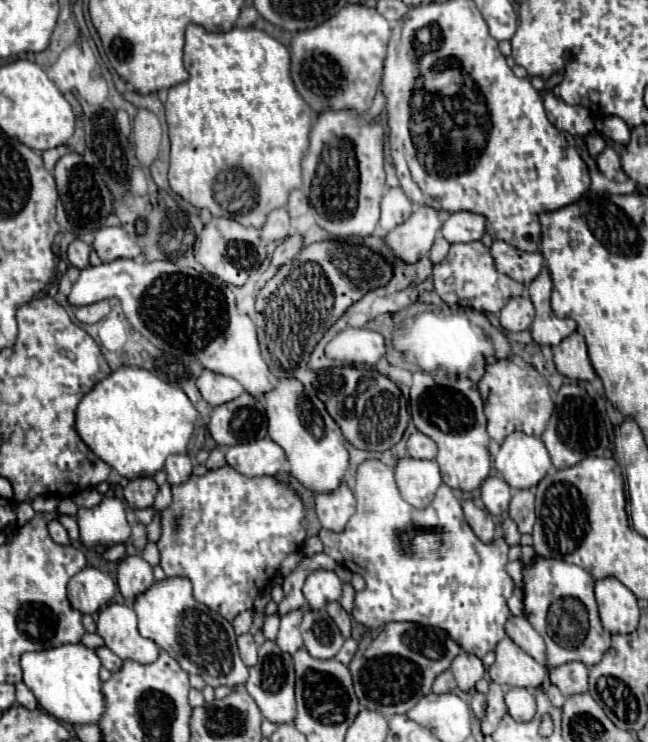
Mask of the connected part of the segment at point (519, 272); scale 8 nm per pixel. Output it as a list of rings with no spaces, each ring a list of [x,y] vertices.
[[[495,241],[491,245],[491,253],[495,257],[497,269],[523,285],[529,285],[545,265],[541,251],[525,253],[525,251],[519,251],[505,241]]]

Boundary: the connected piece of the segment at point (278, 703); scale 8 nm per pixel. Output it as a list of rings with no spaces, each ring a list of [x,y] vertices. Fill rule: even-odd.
[[[265,641],[259,647],[259,661],[257,665],[249,667],[249,679],[245,683],[249,695],[259,705],[265,719],[281,725],[281,723],[293,723],[295,719],[295,673],[293,673],[293,661],[291,655],[281,651],[275,641]]]

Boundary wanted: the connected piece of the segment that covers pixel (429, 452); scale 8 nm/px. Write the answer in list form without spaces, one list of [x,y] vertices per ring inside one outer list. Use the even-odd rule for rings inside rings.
[[[415,431],[407,441],[407,451],[415,459],[435,459],[437,445],[433,443],[433,439],[423,435],[421,431]]]

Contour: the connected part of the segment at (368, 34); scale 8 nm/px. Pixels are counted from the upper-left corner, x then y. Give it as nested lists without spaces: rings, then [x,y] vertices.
[[[347,3],[337,15],[333,15],[333,19],[327,19],[325,23],[317,25],[309,31],[299,31],[297,39],[293,35],[291,77],[295,81],[297,91],[305,99],[305,103],[315,113],[321,113],[327,109],[345,109],[345,107],[355,107],[357,111],[365,113],[371,107],[373,95],[381,81],[381,71],[383,71],[389,37],[391,37],[389,21],[383,15],[379,15],[377,9],[365,7],[363,3]]]

